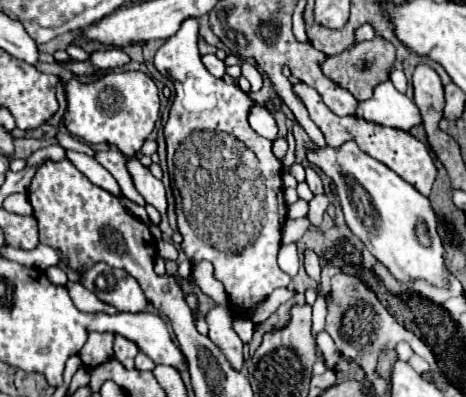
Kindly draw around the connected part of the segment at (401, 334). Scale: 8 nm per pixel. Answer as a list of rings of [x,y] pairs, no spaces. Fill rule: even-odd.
[[[336,274],[332,278],[332,288],[330,288],[332,300],[328,304],[328,316],[326,316],[326,332],[332,336],[336,342],[338,350],[342,356],[352,358],[358,362],[366,372],[374,370],[378,364],[378,356],[382,350],[394,348],[398,342],[408,342],[410,348],[422,356],[424,360],[434,360],[430,348],[416,338],[412,332],[408,332],[402,324],[398,324],[388,310],[380,304],[380,300],[374,296],[374,292],[356,276],[350,274]]]

